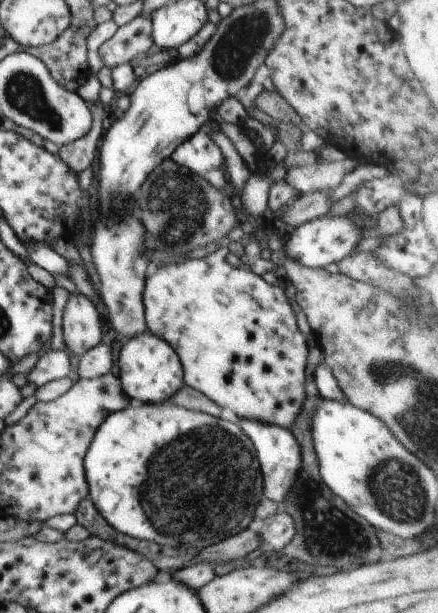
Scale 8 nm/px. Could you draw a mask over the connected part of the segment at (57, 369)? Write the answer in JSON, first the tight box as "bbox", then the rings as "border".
{"bbox":[28,350,70,387],"border":[[[48,350],[28,374],[28,380],[38,387],[70,375],[69,355],[65,350]]]}

